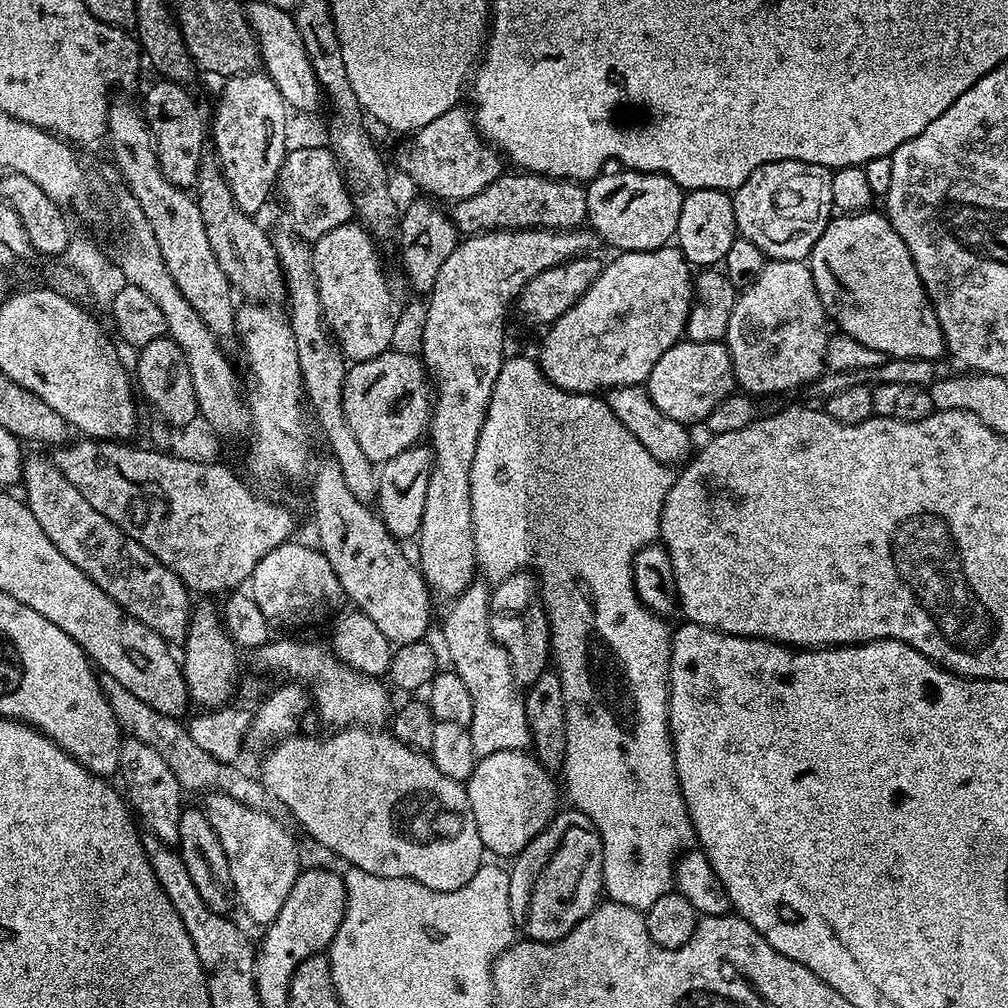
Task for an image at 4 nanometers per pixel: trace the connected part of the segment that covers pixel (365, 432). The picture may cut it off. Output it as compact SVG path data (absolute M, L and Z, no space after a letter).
M389 350L369 360L353 363L344 374L342 410L346 410L346 422L362 446L362 454L379 466L394 454L413 447L419 436L425 435L432 418L434 392L430 387L428 370L419 355Z

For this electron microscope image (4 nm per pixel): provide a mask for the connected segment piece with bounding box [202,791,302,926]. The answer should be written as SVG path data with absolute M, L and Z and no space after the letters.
M209 791L203 798L202 810L206 814L206 818L210 822L210 826L214 826L214 834L218 834L218 838L222 842L222 850L226 850L226 862L230 862L230 878L232 879L232 885L236 891L236 899L239 907L244 907L244 912L253 920L254 923L260 924L259 926L267 926L274 918L278 918L278 910L282 910L282 902L286 902L286 894L290 894L290 886L294 886L294 882L300 877L302 871L302 863L300 864L300 852L296 849L296 840L271 816L271 811L256 811L250 806L243 804L240 801L236 801L228 794L219 791Z

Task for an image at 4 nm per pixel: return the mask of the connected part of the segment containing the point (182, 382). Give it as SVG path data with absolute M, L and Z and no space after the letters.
M159 336L154 342L139 349L134 368L134 380L144 391L146 399L152 403L152 408L157 412L159 419L173 429L186 426L200 415L198 398L194 394L194 378L190 376L190 365L186 362L186 354L182 354L182 346L174 342L171 336Z

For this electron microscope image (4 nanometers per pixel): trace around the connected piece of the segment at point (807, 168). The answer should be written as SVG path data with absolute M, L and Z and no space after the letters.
M779 160L758 166L731 193L737 233L754 242L768 260L807 261L834 216L831 181L829 169L810 162Z

